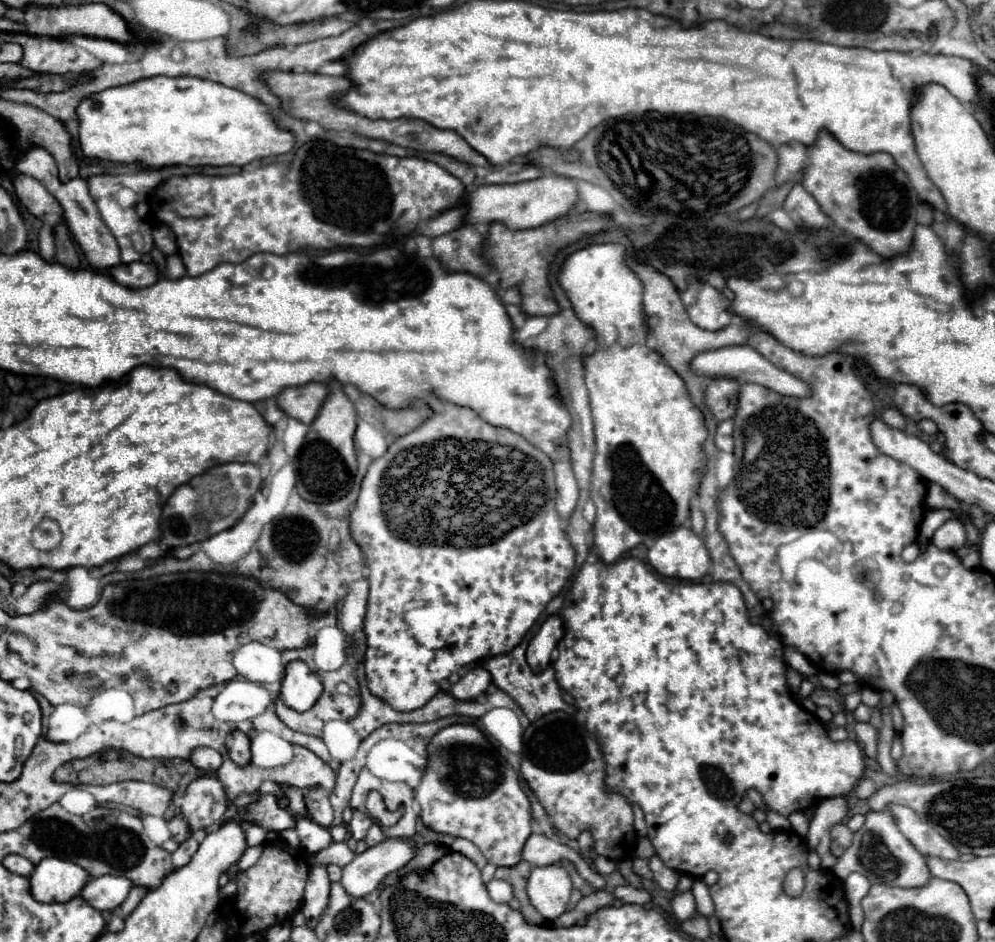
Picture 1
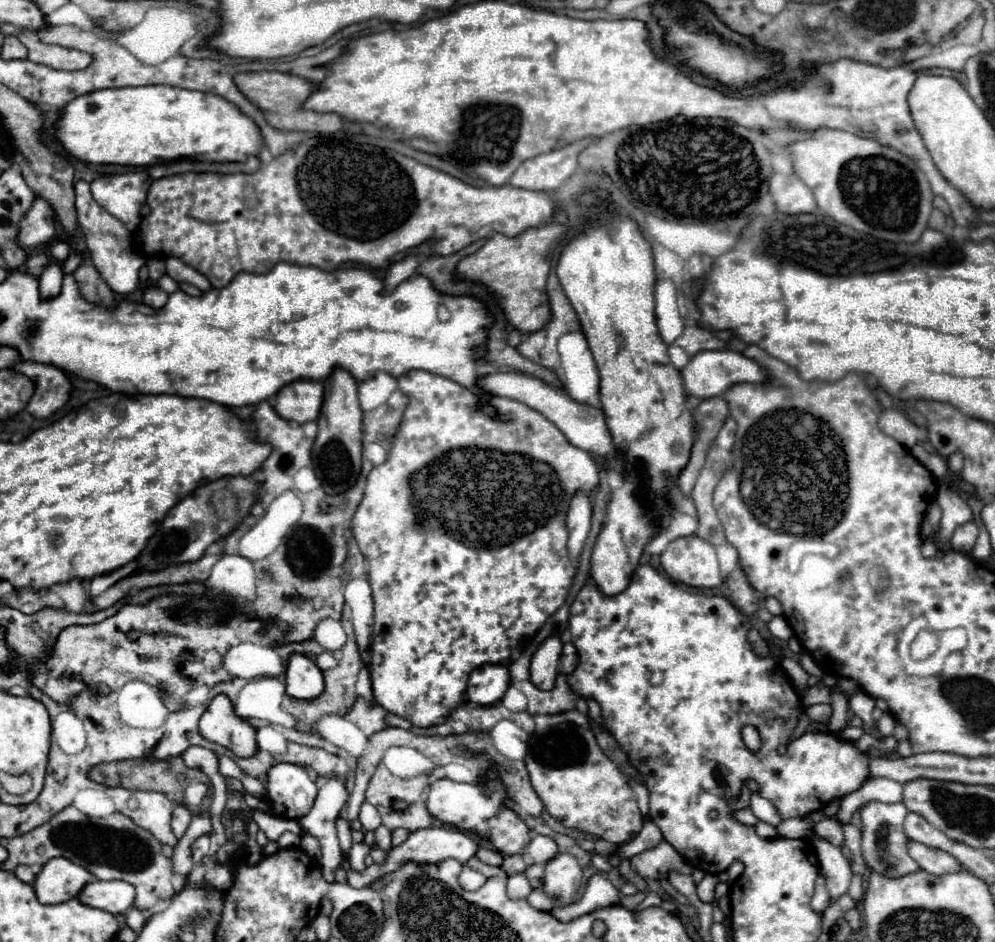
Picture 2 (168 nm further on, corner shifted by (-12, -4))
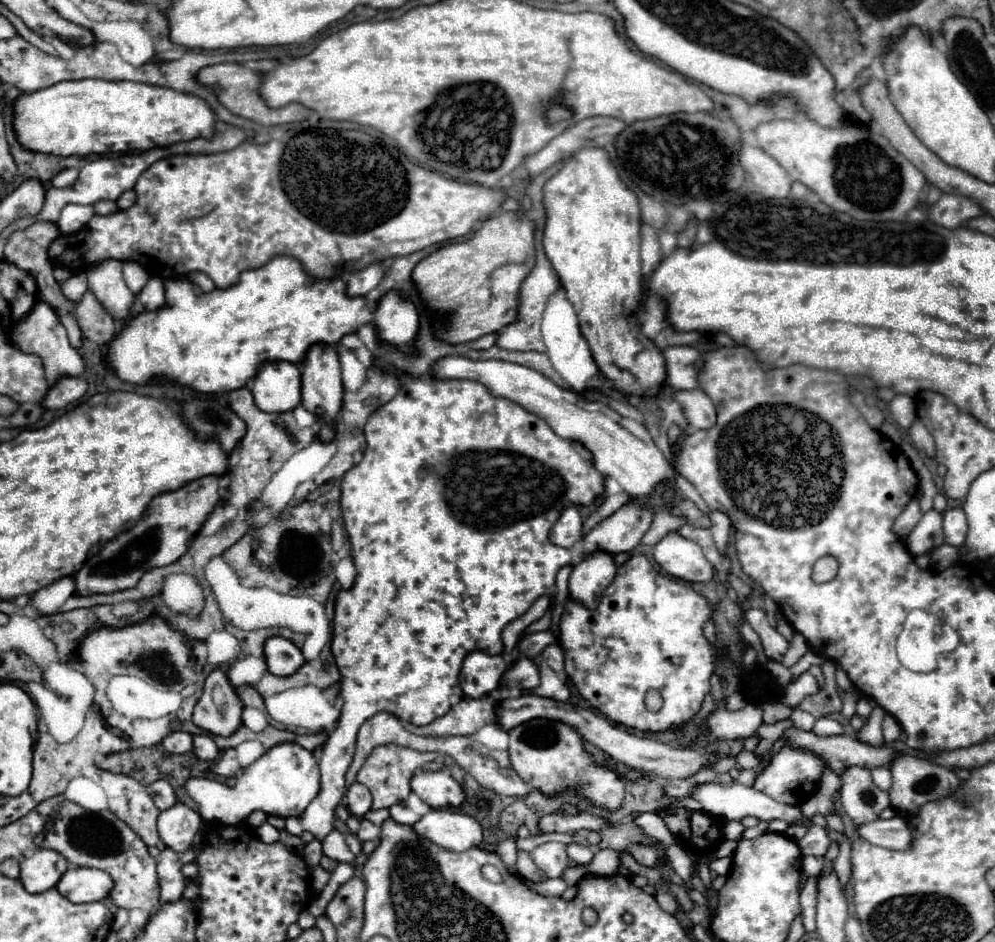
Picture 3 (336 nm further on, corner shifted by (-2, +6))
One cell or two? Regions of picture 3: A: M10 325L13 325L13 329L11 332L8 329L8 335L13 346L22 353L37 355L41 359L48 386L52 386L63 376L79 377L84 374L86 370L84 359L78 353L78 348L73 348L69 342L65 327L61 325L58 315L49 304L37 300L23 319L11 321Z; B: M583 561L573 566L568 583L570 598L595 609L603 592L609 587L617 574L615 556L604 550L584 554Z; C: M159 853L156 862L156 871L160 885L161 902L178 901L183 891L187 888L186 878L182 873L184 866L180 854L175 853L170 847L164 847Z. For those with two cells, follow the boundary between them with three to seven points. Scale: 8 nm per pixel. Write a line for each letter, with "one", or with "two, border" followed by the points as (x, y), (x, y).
A: one
B: one
C: one

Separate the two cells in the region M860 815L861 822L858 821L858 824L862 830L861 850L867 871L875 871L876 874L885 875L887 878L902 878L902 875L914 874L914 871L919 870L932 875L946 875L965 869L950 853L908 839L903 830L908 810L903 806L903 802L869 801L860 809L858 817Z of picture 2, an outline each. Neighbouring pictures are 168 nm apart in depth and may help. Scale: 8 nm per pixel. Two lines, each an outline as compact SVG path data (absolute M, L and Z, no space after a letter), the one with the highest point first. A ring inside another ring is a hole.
M869 801L860 809L858 817L860 815L861 822L858 821L858 824L862 830L861 850L867 871L875 871L887 878L902 878L902 875L914 874L914 871L920 870L919 864L907 852L908 837L903 830L903 824L908 810L903 806L903 802Z
M912 839L907 841L907 852L919 864L920 870L932 873L932 875L946 875L965 869L964 865L960 865L959 861L950 853L946 853L942 849L926 847L923 843Z

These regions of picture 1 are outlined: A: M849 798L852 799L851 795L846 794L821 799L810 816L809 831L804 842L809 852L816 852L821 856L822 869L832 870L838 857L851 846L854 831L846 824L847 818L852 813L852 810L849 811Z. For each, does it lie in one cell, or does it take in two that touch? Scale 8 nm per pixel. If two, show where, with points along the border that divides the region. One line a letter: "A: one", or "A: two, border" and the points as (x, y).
A: two, border (845, 822), (837, 823), (829, 833), (829, 851), (837, 858)

